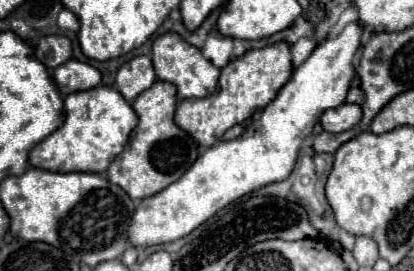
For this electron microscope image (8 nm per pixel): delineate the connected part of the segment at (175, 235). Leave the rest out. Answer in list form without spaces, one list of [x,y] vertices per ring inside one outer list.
[[[349,23],[339,37],[325,39],[321,45],[317,45],[311,57],[293,71],[291,79],[265,107],[257,125],[251,121],[241,137],[215,143],[197,157],[181,179],[165,187],[161,193],[141,199],[127,229],[129,243],[133,247],[173,243],[189,235],[219,209],[241,199],[243,195],[287,179],[295,167],[303,139],[311,135],[319,117],[327,109],[335,109],[345,103],[349,83],[355,75],[353,55],[361,45],[361,33],[361,25]]]

